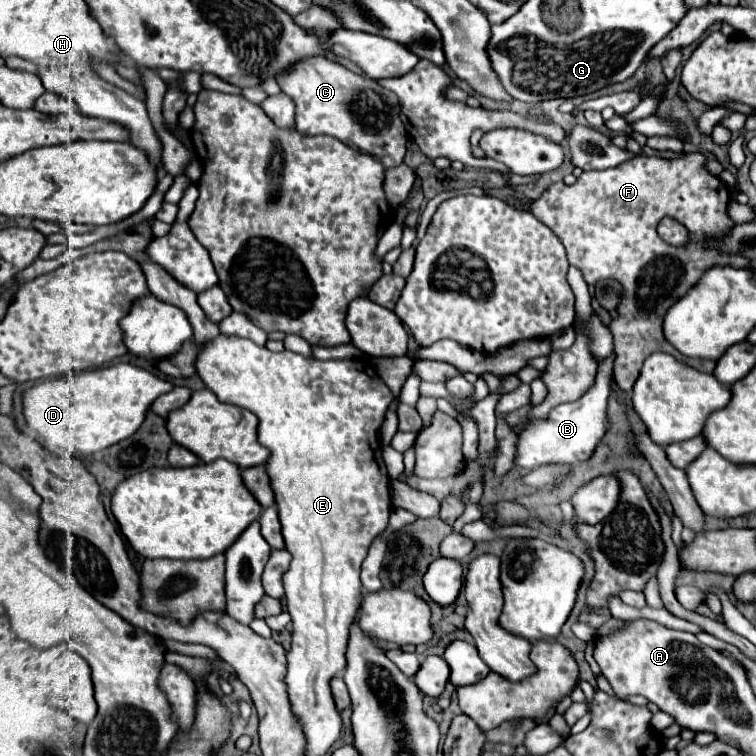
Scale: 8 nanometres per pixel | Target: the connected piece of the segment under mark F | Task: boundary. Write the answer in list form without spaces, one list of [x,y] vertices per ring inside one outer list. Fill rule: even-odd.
[[[686,153],[686,157],[672,161],[659,156],[635,156],[614,169],[582,173],[574,185],[554,183],[532,203],[534,217],[544,221],[560,237],[568,263],[584,273],[586,283],[594,285],[600,279],[620,281],[622,301],[616,307],[618,317],[608,327],[614,335],[616,351],[614,379],[628,395],[648,355],[664,351],[682,363],[686,361],[682,353],[676,353],[668,345],[662,333],[666,311],[712,265],[742,267],[748,263],[740,255],[732,257],[730,253],[716,253],[716,249],[700,245],[700,237],[710,241],[718,235],[722,237],[736,225],[726,213],[730,203],[728,187],[710,175],[704,163],[704,153]],[[666,215],[680,221],[696,241],[680,249],[664,243],[656,233],[656,225]]]

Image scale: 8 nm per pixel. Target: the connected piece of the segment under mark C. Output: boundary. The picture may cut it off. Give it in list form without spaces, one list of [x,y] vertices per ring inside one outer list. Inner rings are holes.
[[[322,55],[300,59],[290,71],[276,77],[280,89],[296,103],[296,129],[304,135],[332,135],[342,143],[374,155],[384,167],[396,167],[406,153],[408,133],[400,119],[400,99],[378,85],[376,79],[356,75]],[[362,107],[366,113],[362,113]]]

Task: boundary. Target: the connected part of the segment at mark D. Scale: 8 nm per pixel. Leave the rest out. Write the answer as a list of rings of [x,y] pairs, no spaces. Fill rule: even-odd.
[[[116,363],[104,369],[36,383],[24,393],[24,415],[28,427],[38,433],[38,439],[46,449],[92,455],[134,435],[156,397],[172,389],[172,381],[160,379],[142,367]]]

